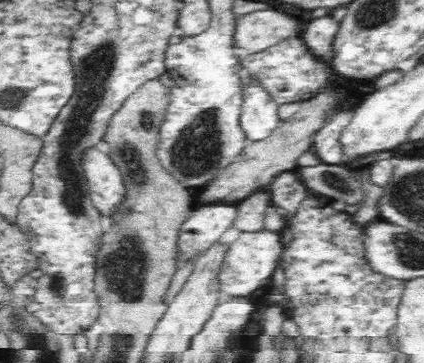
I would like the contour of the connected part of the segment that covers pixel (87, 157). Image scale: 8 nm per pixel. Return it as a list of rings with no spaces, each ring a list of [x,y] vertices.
[[[89,147],[81,153],[81,168],[86,180],[86,192],[101,215],[109,217],[113,207],[125,195],[123,178],[117,166],[103,151]]]

